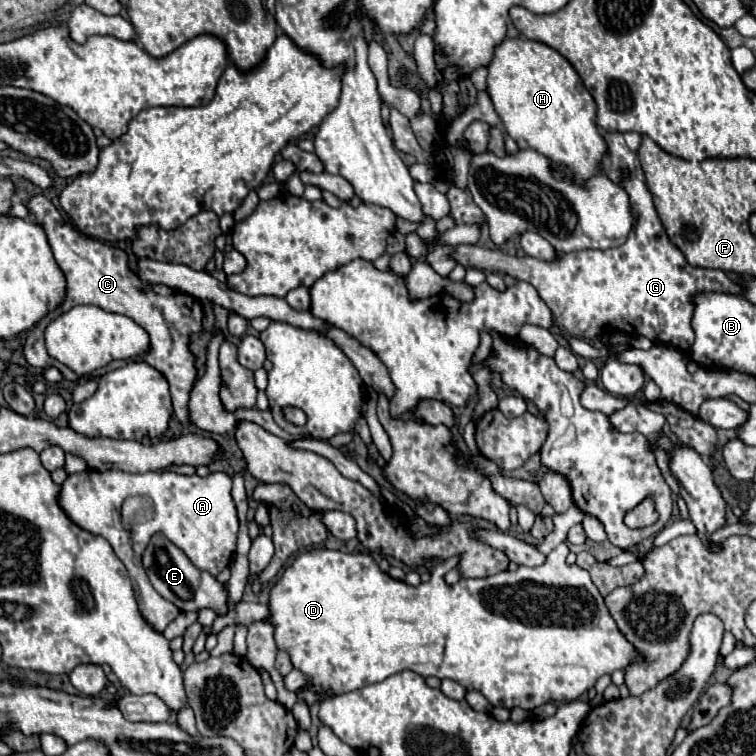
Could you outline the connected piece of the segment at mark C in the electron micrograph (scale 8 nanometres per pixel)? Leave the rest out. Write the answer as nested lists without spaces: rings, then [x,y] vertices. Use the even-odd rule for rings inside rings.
[[[37,195],[27,203],[27,207],[33,215],[37,215],[37,223],[43,225],[49,245],[53,249],[55,261],[61,267],[65,281],[67,281],[65,297],[63,297],[61,305],[57,309],[53,309],[51,313],[47,313],[27,335],[27,341],[23,347],[27,363],[33,367],[41,367],[41,369],[57,367],[67,381],[79,381],[79,377],[71,369],[63,367],[63,363],[59,363],[51,355],[47,355],[47,349],[43,343],[45,325],[51,319],[55,319],[55,315],[61,315],[75,305],[97,305],[103,311],[115,311],[115,313],[127,315],[149,333],[151,351],[147,355],[143,355],[141,360],[145,361],[147,365],[151,365],[153,369],[157,369],[167,379],[171,401],[173,401],[173,411],[181,423],[189,425],[187,403],[189,403],[189,395],[191,395],[193,381],[195,381],[195,359],[189,353],[187,345],[189,345],[189,335],[201,331],[201,319],[203,319],[201,303],[195,297],[185,295],[181,291],[173,291],[165,285],[143,283],[139,279],[139,275],[135,275],[129,269],[127,255],[123,249],[113,247],[99,239],[91,239],[91,237],[75,231],[75,227],[63,219],[59,209],[47,197]]]

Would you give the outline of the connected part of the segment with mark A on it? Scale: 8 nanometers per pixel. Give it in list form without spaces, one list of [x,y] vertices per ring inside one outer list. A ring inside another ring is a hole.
[[[83,471],[67,475],[63,483],[63,491],[59,497],[61,507],[69,515],[73,523],[79,527],[101,535],[111,541],[115,555],[123,561],[131,575],[133,589],[137,591],[137,603],[145,621],[155,629],[163,631],[181,611],[167,603],[153,587],[142,565],[142,555],[153,537],[153,533],[169,535],[169,541],[185,551],[185,555],[193,561],[195,567],[217,575],[227,567],[235,553],[237,543],[237,509],[231,499],[231,477],[225,473],[211,473],[207,477],[187,477],[171,471],[159,473],[123,473],[123,471]],[[129,495],[149,497],[155,505],[155,517],[147,523],[137,525],[137,555],[131,543],[133,527],[125,527],[121,523],[121,503]]]

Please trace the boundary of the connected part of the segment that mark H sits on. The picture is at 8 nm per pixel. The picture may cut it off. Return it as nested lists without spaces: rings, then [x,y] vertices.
[[[505,39],[497,49],[489,63],[487,75],[487,91],[493,99],[495,111],[503,121],[503,127],[511,139],[519,145],[519,149],[535,149],[551,161],[553,177],[565,179],[573,177],[573,183],[585,185],[593,175],[599,173],[599,165],[603,157],[609,153],[603,135],[595,123],[595,101],[587,87],[583,85],[577,71],[571,67],[563,55],[555,49],[547,47],[539,41],[529,39]]]

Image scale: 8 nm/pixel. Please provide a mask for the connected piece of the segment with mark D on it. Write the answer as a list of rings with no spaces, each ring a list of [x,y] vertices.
[[[563,541],[559,547],[555,547],[547,555],[547,563],[543,563],[539,567],[521,565],[517,571],[501,571],[497,575],[481,577],[481,579],[461,579],[455,585],[445,583],[443,565],[439,565],[439,567],[431,569],[431,581],[421,583],[419,587],[411,587],[405,581],[397,581],[389,573],[381,571],[371,553],[343,553],[343,551],[331,551],[331,549],[319,549],[317,547],[317,549],[311,549],[311,551],[297,555],[297,559],[283,571],[281,579],[271,587],[271,591],[269,591],[269,617],[265,621],[269,625],[273,625],[277,649],[285,651],[289,655],[293,667],[299,669],[309,679],[309,685],[297,691],[297,697],[301,701],[305,701],[309,707],[323,701],[323,697],[325,697],[323,693],[313,691],[311,685],[321,687],[323,691],[331,691],[335,695],[341,695],[341,693],[355,691],[355,689],[363,687],[365,681],[367,683],[379,683],[379,681],[391,677],[395,673],[405,671],[405,669],[411,669],[423,677],[435,675],[439,679],[453,679],[459,685],[463,685],[467,691],[483,693],[485,699],[493,707],[535,709],[535,707],[549,703],[549,701],[569,703],[569,701],[575,701],[577,697],[581,697],[583,693],[587,693],[587,689],[591,689],[603,673],[611,675],[615,669],[623,669],[623,667],[627,667],[627,663],[639,661],[639,653],[635,651],[635,647],[631,647],[631,643],[627,643],[627,639],[623,639],[623,633],[615,627],[615,621],[611,619],[611,613],[607,611],[601,593],[593,585],[589,571],[585,571],[577,565],[567,565],[565,563],[567,555],[569,555],[569,545],[567,545],[567,541]]]

